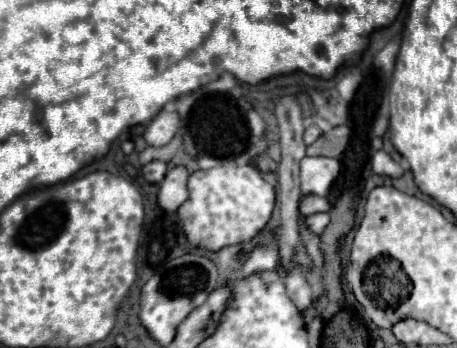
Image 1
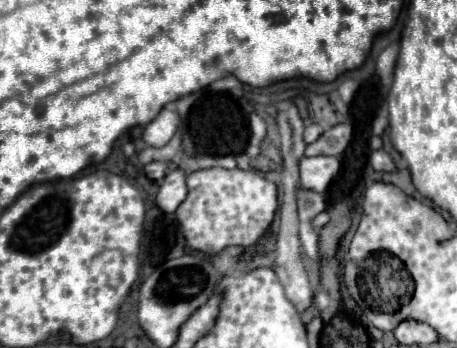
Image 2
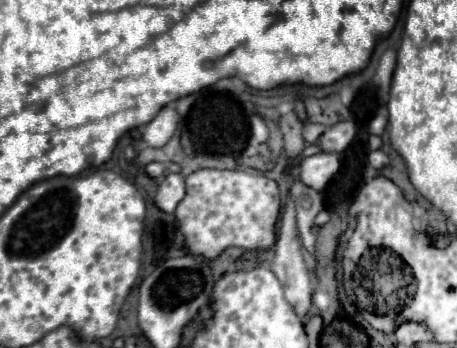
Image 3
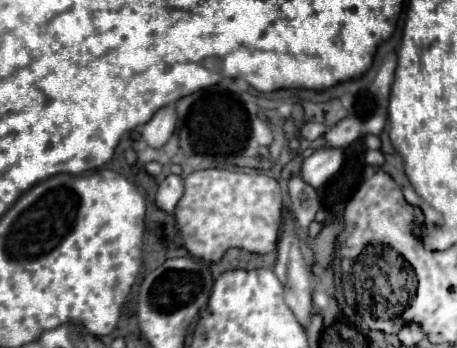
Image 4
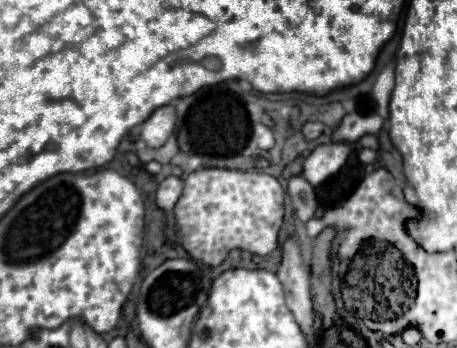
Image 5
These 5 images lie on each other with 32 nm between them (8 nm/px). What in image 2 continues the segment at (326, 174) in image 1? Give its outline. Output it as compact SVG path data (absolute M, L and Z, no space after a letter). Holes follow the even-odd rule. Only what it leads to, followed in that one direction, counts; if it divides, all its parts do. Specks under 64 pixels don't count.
M312 156L300 160L300 184L302 188L324 192L332 178L338 174L340 162L336 156Z

